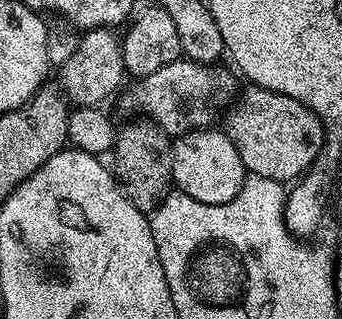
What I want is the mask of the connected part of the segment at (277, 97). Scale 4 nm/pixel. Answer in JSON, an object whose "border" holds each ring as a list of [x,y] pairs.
{"border":[[[249,84],[247,88],[241,88],[235,100],[227,106],[223,114],[223,117],[225,116],[224,125],[222,124],[223,132],[228,134],[230,143],[238,147],[238,155],[242,155],[242,163],[249,174],[262,175],[262,179],[274,179],[281,183],[295,182],[311,167],[315,156],[322,148],[321,118],[314,115],[314,111],[310,111],[302,103],[298,103],[298,99],[290,99],[290,95],[263,89],[261,85]]]}

